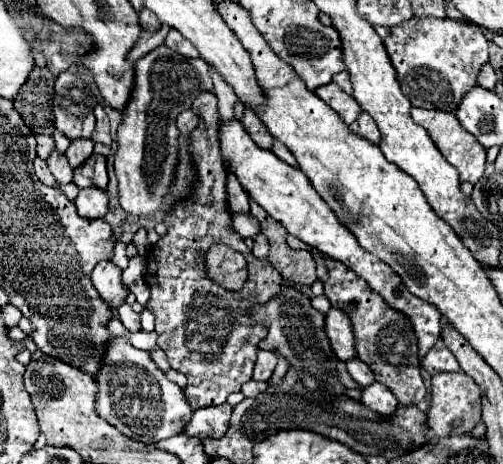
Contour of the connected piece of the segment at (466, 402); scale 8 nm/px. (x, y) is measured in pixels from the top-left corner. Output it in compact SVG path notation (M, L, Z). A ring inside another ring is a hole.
M439 373L431 379L431 405L427 409L427 437L451 437L451 435L469 435L471 429L481 421L481 389L465 375L457 373Z

